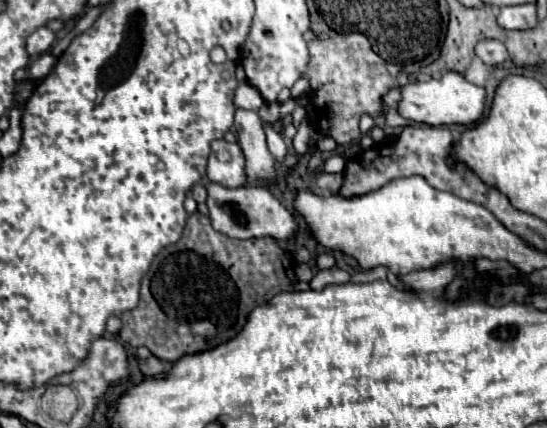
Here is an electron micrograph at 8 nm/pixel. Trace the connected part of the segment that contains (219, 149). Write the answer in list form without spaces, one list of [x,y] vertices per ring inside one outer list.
[[[225,139],[213,141],[209,163],[207,163],[207,177],[209,181],[231,189],[249,185],[241,147],[237,143],[227,143]]]

